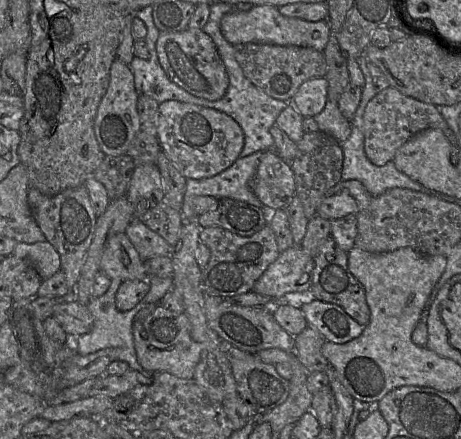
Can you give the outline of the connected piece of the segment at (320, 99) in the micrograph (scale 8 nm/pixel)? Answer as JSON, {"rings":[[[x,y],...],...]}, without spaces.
{"rings":[[[325,77],[308,79],[300,85],[291,103],[303,117],[314,117],[325,107],[328,100],[327,89]]]}

